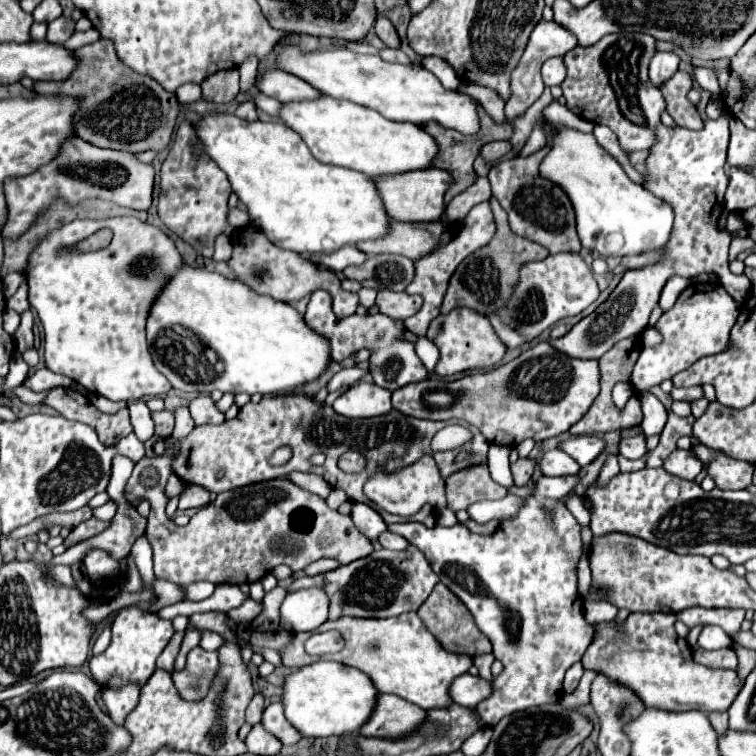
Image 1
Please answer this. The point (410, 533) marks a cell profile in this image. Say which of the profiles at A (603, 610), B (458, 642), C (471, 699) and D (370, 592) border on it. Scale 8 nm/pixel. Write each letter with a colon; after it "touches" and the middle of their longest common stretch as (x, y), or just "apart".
A: touches (584, 616)
B: touches (469, 612)
C: touches (489, 695)
D: touches (427, 561)

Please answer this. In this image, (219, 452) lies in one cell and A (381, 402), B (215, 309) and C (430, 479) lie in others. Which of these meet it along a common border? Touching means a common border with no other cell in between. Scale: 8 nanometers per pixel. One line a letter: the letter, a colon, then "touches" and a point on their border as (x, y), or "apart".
A: touches (358, 418)
B: touches (278, 395)
C: touches (389, 470)

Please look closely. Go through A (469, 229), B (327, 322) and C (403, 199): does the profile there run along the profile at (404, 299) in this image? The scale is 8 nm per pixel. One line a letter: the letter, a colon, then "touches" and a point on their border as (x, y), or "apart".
A: touches (421, 305)
B: touches (391, 316)
C: apart

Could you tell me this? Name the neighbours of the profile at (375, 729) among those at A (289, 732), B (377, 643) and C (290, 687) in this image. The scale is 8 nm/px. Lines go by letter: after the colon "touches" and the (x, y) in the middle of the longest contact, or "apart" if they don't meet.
A: apart
B: touches (406, 700)
C: touches (372, 712)

